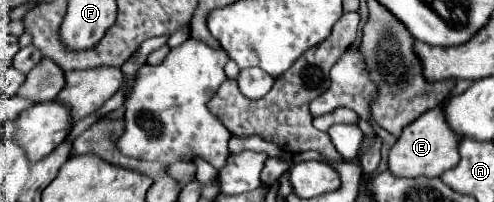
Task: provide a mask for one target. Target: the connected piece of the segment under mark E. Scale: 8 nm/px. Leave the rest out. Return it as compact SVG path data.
M439 105L403 129L401 137L389 151L389 171L395 177L439 177L443 171L459 163L459 141L461 139L447 127Z

